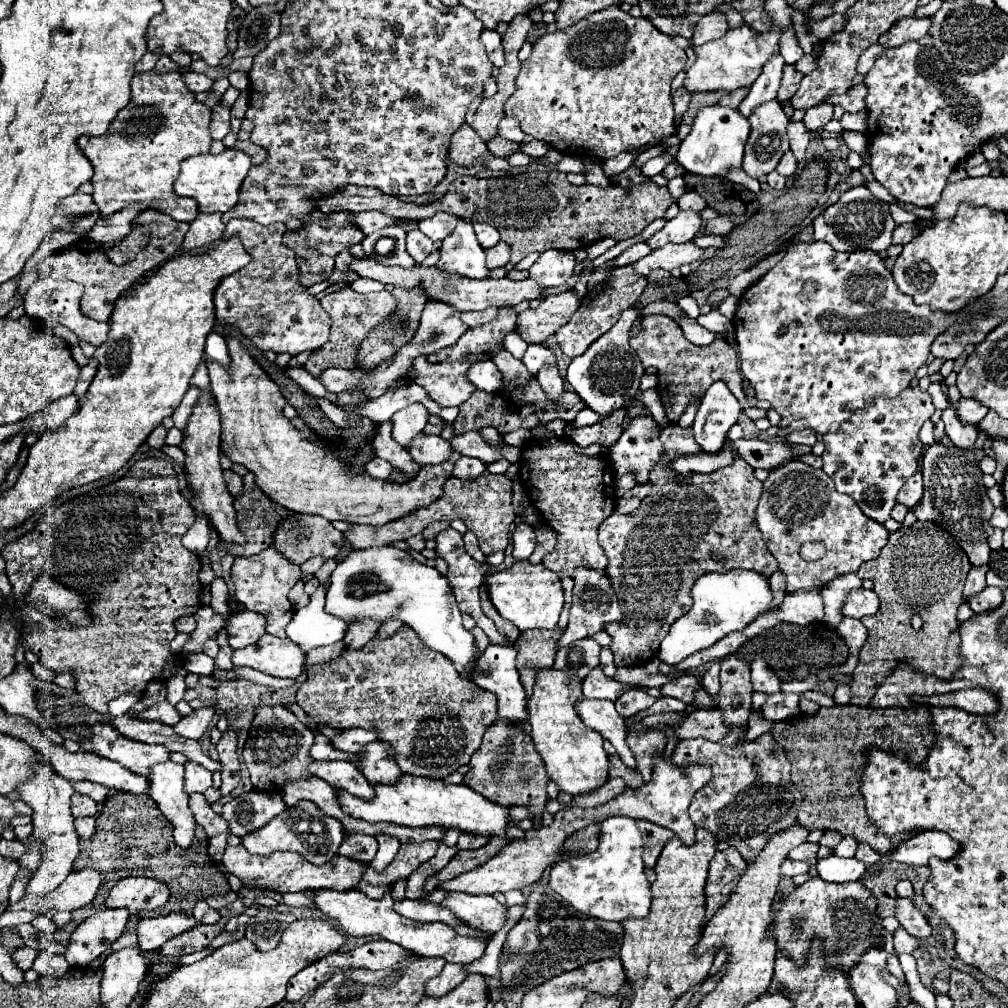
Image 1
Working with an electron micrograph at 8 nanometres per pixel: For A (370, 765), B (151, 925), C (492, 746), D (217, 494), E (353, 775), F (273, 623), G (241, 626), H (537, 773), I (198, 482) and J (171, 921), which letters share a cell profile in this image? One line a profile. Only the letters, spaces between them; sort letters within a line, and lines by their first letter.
A
B J
C H
D I
E
F
G

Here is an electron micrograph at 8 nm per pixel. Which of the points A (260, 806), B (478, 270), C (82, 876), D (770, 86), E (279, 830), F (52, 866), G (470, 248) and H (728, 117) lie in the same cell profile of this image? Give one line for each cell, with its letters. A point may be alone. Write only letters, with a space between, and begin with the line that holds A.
A
B G
C
D
E
F
H

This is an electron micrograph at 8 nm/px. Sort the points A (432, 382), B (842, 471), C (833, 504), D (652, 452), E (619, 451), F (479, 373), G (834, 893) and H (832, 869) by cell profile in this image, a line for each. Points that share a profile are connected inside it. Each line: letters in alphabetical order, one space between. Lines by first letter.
A
B
C
D E
F
G
H

